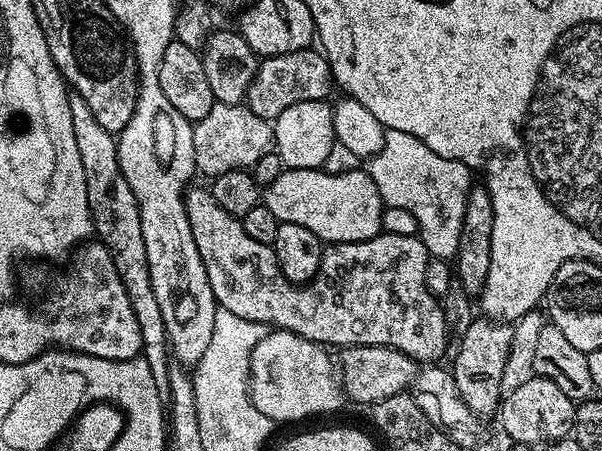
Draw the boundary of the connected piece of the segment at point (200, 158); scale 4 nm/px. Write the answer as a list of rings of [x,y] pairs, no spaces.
[[[215,101],[212,112],[204,120],[193,123],[194,164],[199,175],[214,179],[224,172],[252,168],[260,156],[271,153],[275,127],[267,119],[256,116],[245,104]]]

